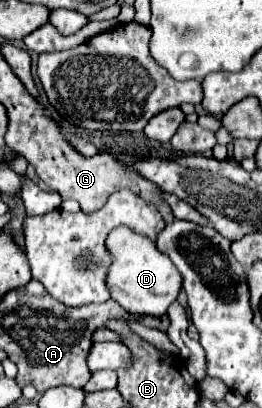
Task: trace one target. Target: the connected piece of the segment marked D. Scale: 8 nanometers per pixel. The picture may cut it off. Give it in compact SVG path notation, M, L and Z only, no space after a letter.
M116 227L106 239L106 247L112 253L112 265L106 279L112 299L132 315L166 315L182 289L182 277L174 263L162 255L148 237L138 235L128 227Z

